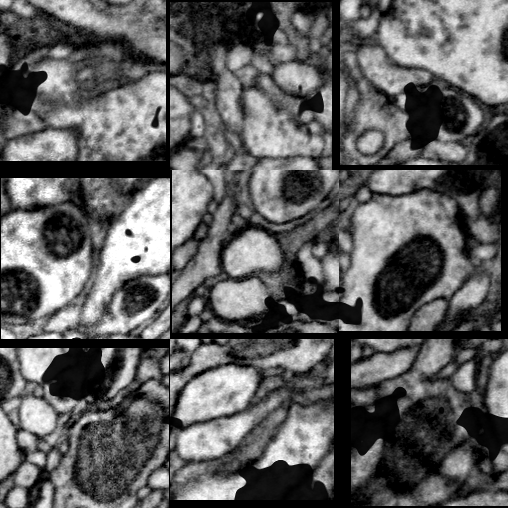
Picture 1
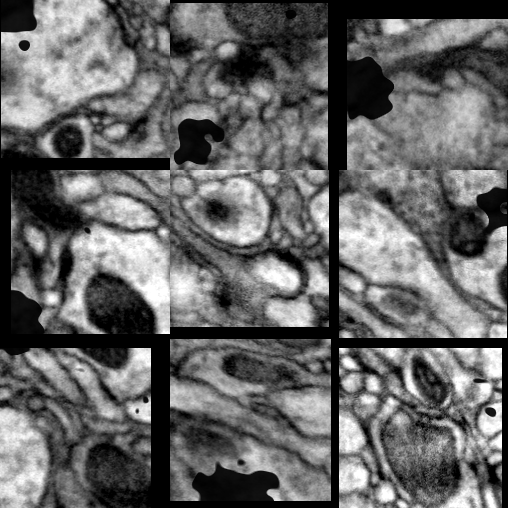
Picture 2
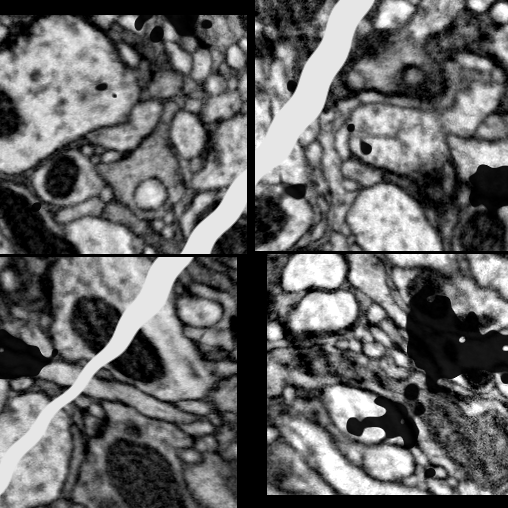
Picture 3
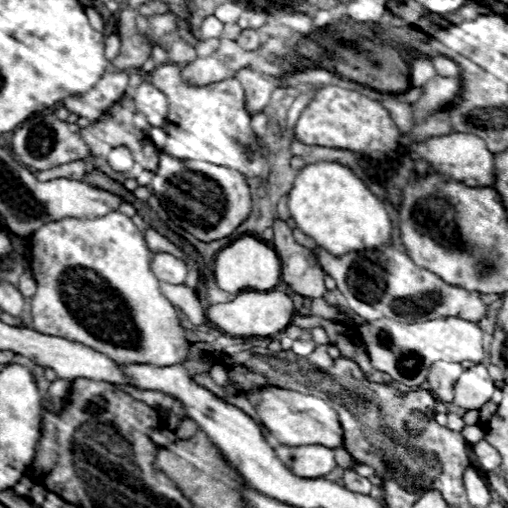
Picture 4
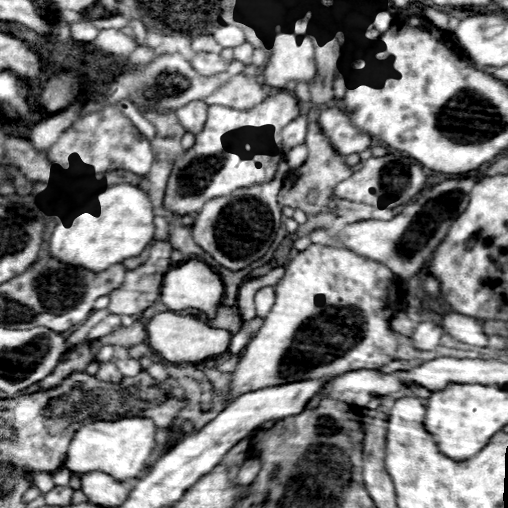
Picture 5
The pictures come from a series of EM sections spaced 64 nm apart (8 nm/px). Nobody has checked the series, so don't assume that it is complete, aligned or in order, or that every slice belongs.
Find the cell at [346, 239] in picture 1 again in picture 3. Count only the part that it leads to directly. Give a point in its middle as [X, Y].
[197, 313]

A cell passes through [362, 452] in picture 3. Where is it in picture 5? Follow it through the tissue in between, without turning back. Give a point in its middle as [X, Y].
[100, 489]

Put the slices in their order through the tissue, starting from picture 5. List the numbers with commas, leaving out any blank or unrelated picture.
5, 4, 3, 1, 2

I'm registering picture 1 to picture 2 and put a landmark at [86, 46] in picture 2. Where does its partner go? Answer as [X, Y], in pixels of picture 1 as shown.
[435, 15]

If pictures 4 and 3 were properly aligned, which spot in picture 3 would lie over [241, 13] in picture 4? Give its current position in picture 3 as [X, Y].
[264, 25]

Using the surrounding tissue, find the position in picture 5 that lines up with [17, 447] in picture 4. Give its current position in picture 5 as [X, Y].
[407, 477]

